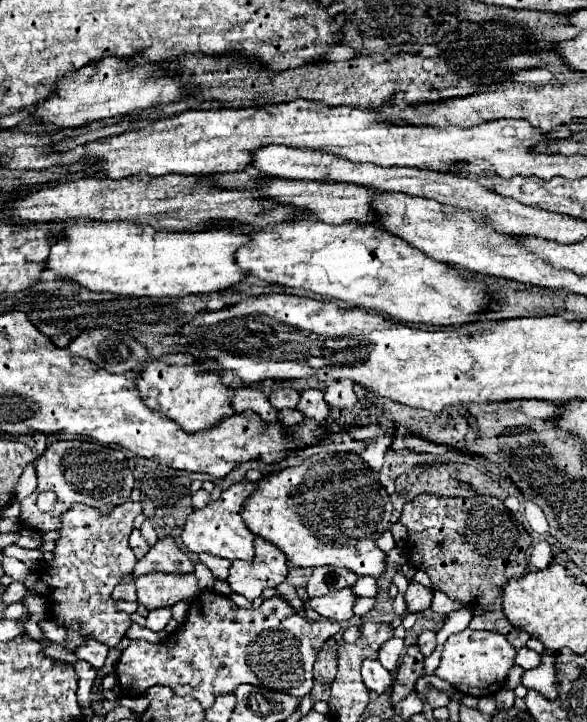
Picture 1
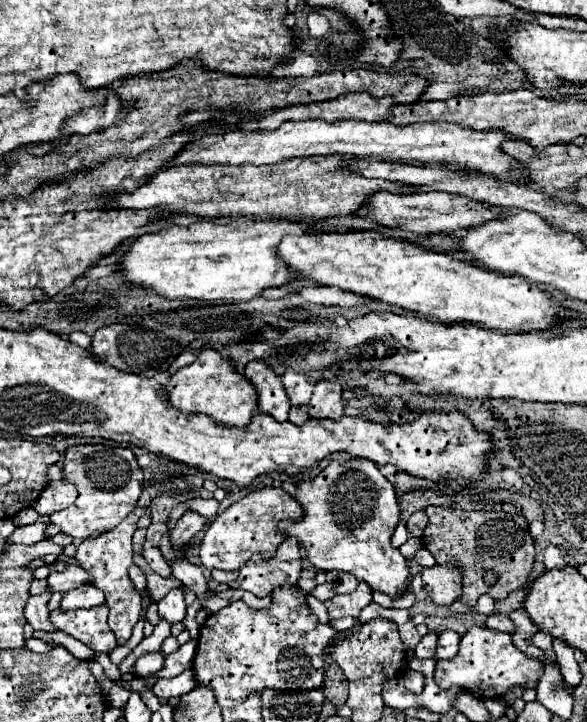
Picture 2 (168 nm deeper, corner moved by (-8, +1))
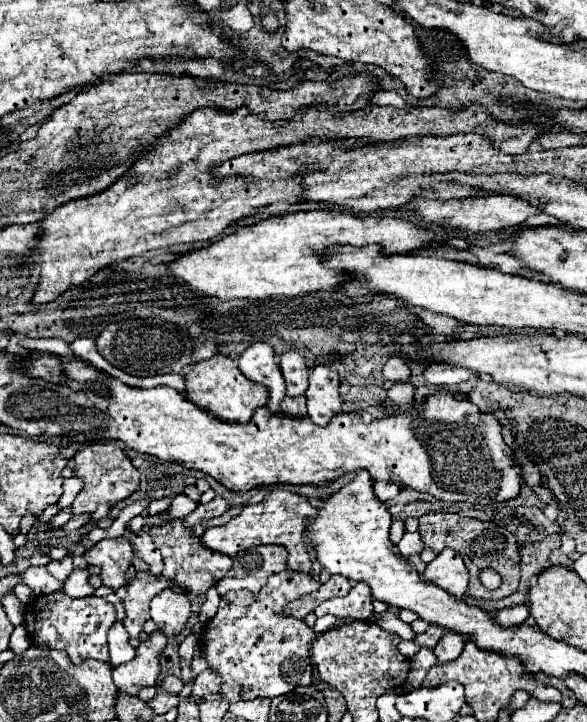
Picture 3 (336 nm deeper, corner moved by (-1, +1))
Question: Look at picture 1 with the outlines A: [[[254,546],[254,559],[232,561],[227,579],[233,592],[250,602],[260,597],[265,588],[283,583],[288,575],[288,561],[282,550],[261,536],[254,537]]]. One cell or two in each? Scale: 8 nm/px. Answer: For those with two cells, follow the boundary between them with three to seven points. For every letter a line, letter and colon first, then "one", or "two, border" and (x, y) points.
A: one

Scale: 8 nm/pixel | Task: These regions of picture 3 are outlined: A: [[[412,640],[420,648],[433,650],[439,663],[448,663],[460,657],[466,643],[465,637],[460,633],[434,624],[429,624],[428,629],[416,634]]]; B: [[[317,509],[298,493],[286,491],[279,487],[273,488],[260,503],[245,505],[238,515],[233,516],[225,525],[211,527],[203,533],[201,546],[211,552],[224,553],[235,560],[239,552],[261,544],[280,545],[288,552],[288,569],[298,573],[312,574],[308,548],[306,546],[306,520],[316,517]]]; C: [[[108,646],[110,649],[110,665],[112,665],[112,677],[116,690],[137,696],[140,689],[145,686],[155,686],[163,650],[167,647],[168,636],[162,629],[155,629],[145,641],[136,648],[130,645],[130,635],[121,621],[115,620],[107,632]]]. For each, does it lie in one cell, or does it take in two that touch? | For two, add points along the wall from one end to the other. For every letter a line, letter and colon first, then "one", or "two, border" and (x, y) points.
A: two, border (448, 631), (439, 640), (431, 649)
B: one
C: two, border (136, 648), (133, 658), (112, 667)

